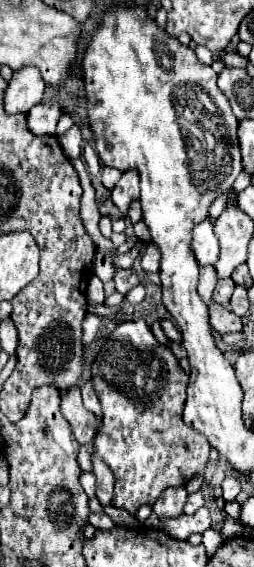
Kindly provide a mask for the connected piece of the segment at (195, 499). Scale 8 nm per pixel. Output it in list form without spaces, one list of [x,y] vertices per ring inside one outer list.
[[[198,490],[198,492],[194,492],[194,494],[190,494],[188,496],[188,502],[186,502],[186,506],[184,506],[184,514],[194,514],[198,508],[202,508],[204,506],[204,496],[202,496],[202,492]]]

